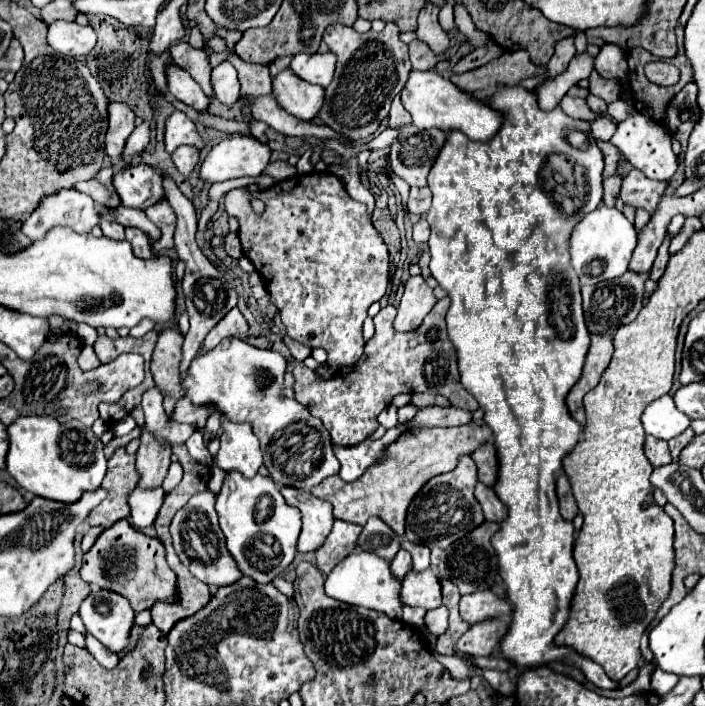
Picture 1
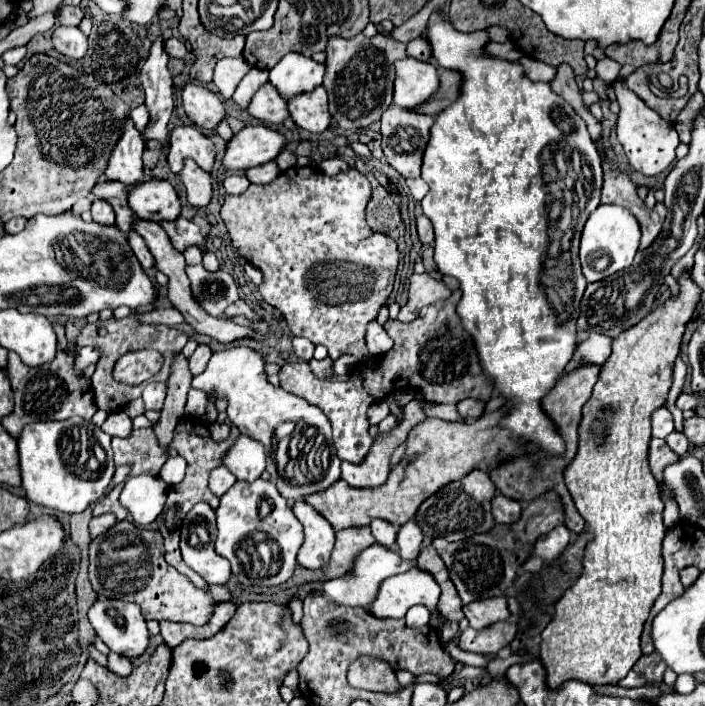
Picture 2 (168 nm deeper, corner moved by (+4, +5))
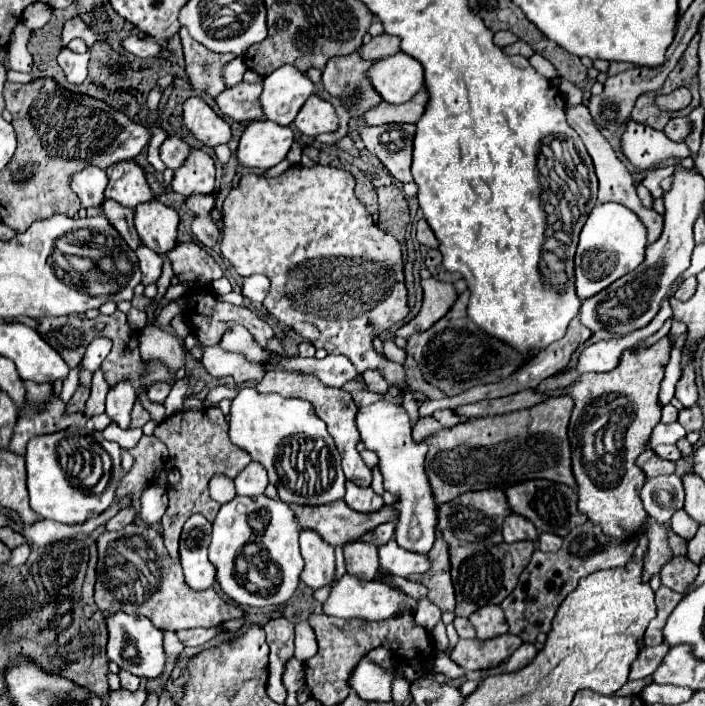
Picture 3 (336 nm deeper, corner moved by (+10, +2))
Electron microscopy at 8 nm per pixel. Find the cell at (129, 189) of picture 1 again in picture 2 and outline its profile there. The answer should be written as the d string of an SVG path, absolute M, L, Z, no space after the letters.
M148 179L140 185L130 187L128 203L136 217L144 221L172 221L182 211L182 203L168 181Z

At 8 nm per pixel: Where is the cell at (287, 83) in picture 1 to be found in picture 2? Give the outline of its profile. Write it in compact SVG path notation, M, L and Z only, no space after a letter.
M316 87L312 93L304 93L290 99L288 111L292 121L310 133L326 131L332 121L332 115L328 113L328 95L324 87Z

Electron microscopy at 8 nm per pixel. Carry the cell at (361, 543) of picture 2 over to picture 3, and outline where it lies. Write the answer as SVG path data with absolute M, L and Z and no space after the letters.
M354 540L344 544L346 572L362 580L372 580L378 572L378 548L372 542Z

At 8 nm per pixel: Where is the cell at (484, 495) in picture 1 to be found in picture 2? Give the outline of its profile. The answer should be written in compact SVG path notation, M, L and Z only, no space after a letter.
M496 495L492 499L492 515L496 519L496 523L504 523L504 525L510 525L514 521L520 519L522 515L522 505L514 499L508 499L504 495Z

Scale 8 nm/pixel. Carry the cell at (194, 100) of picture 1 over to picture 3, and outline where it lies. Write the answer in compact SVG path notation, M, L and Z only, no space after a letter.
M190 96L184 102L184 126L204 144L218 146L230 140L230 126L200 98Z

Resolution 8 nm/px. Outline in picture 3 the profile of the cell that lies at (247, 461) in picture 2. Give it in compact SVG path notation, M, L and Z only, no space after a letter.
M250 462L234 478L234 484L236 484L236 492L238 494L244 494L244 496L258 496L258 494L262 494L264 488L266 488L266 484L268 484L264 466L262 464L256 464L256 462Z

